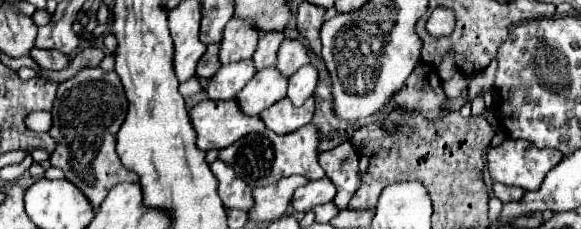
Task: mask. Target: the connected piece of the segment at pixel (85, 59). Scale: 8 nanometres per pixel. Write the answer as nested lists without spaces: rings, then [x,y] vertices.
[[[86,46],[72,58],[67,68],[60,71],[42,69],[40,74],[47,80],[61,83],[68,80],[68,78],[72,78],[80,68],[86,68],[86,66],[96,68],[102,58],[104,58],[104,50],[100,50],[98,46]]]

